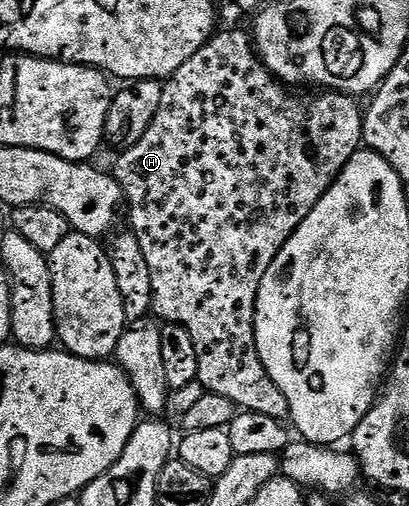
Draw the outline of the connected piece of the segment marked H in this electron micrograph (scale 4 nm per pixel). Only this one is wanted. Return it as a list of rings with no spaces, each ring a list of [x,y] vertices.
[[[231,29],[228,33],[216,32],[207,41],[189,63],[181,63],[172,77],[166,78],[161,95],[161,107],[157,107],[157,115],[153,115],[153,123],[133,147],[122,150],[115,161],[113,176],[115,182],[123,188],[126,208],[131,208],[135,218],[129,225],[137,243],[141,243],[141,252],[149,263],[149,272],[153,274],[153,295],[155,296],[154,312],[163,316],[164,322],[179,324],[193,337],[197,349],[198,384],[213,395],[225,395],[227,399],[243,411],[269,415],[273,419],[283,421],[290,418],[291,408],[277,383],[265,371],[259,358],[257,339],[255,338],[255,308],[257,295],[261,287],[261,279],[265,279],[265,271],[277,259],[281,247],[301,227],[301,223],[317,207],[317,203],[329,191],[329,187],[341,175],[341,171],[353,159],[353,155],[363,145],[364,110],[354,96],[334,91],[316,92],[316,97],[302,97],[302,92],[292,91],[282,81],[267,70],[267,66],[257,56],[252,34],[242,33],[239,29]]]

